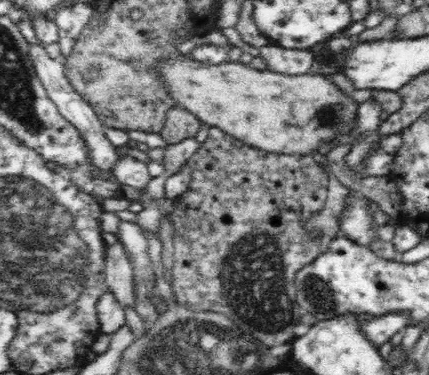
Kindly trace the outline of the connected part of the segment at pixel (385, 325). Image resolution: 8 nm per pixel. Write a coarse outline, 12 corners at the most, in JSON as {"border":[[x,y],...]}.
{"border":[[387,312],[366,318],[360,331],[376,348],[381,348],[410,314]]}

